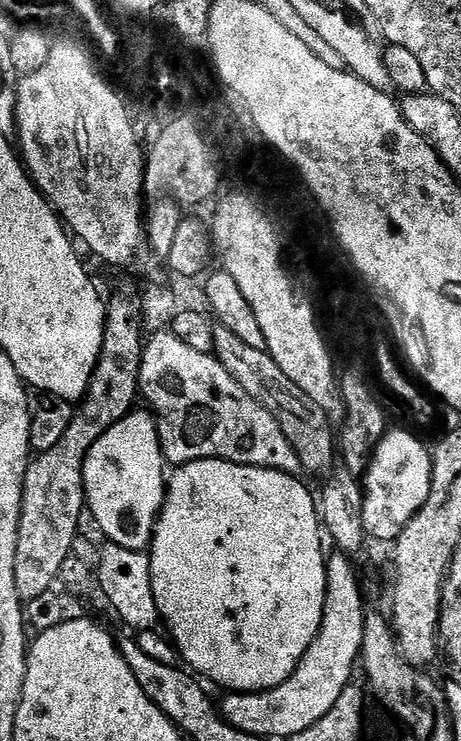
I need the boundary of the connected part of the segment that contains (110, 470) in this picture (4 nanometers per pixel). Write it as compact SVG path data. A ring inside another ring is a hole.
M131 416L120 420L88 450L84 490L86 504L96 515L102 531L111 543L130 551L145 551L155 539L160 510L164 504L166 457L160 446L157 421Z

